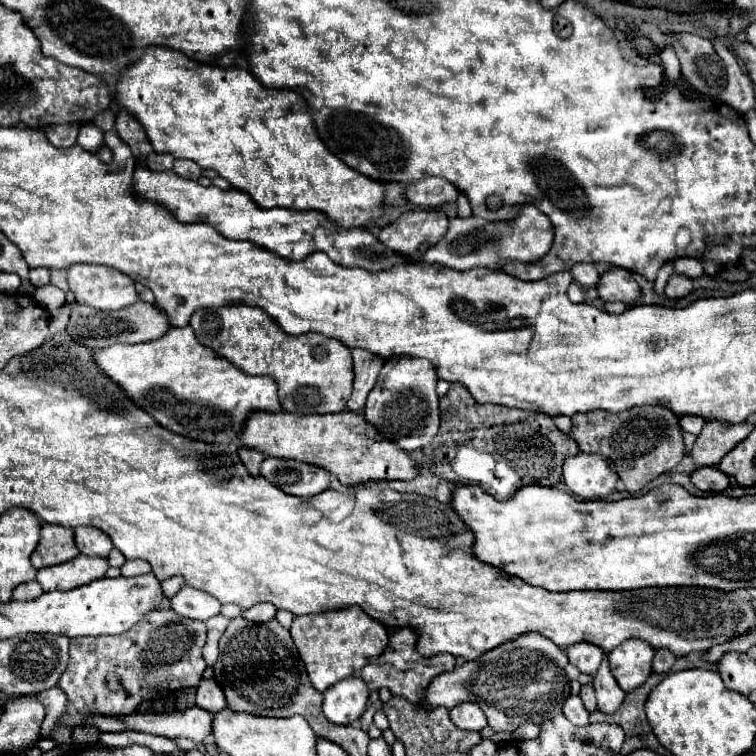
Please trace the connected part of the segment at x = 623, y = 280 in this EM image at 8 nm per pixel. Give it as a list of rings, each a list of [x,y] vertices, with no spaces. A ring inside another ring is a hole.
[[[610,267],[598,281],[598,295],[602,301],[620,301],[626,305],[634,305],[640,299],[642,291],[628,269]]]

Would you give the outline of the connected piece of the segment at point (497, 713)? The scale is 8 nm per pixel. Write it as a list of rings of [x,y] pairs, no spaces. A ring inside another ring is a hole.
[[[526,633],[498,645],[476,661],[438,675],[430,683],[422,707],[452,709],[464,701],[474,701],[486,713],[488,727],[494,733],[512,733],[516,729],[516,717],[524,719],[526,715],[536,715],[536,721],[544,721],[562,713],[562,705],[570,695],[570,679],[564,673],[566,665],[566,651],[538,633]]]

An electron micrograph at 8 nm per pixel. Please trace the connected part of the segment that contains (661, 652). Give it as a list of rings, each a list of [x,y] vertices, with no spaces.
[[[658,649],[658,651],[654,653],[652,671],[654,671],[654,673],[668,673],[674,663],[676,663],[676,655],[674,655],[674,653],[670,653],[668,649]]]

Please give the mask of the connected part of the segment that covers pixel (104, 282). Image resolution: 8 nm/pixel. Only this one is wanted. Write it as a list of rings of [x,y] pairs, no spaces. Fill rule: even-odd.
[[[76,263],[70,265],[66,273],[78,305],[88,305],[100,311],[118,311],[138,301],[134,281],[116,269]]]

